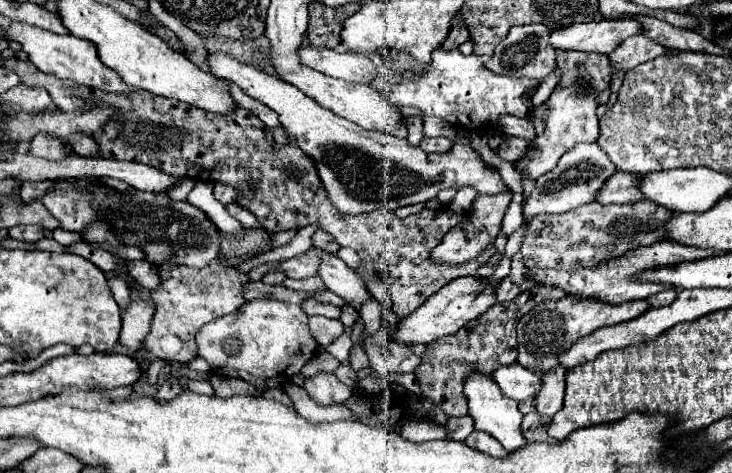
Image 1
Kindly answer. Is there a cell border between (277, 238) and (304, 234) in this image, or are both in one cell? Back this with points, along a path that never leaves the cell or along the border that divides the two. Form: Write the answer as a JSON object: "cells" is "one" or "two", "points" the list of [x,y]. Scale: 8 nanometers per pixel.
{"cells":"two","points":[[270,250],[289,243],[297,234],[299,228]]}

